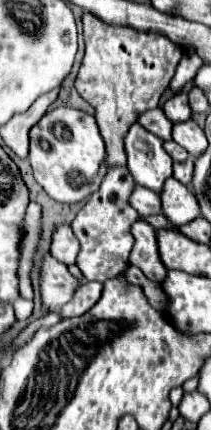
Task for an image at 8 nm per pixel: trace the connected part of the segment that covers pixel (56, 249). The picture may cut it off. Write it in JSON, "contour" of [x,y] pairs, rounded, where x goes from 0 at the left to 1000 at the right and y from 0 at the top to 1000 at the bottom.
{"contour":[[[280,526],[251,544],[242,595],[308,619],[346,619],[355,600],[374,595],[374,563],[336,535],[336,526]]]}

